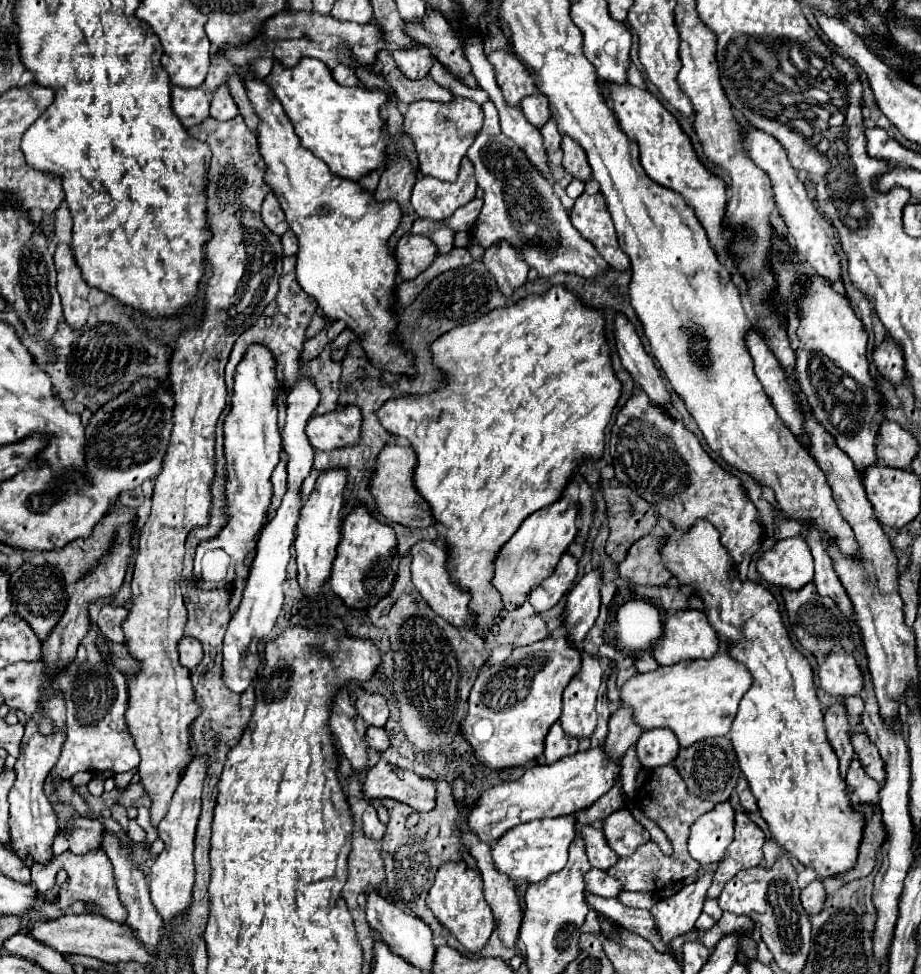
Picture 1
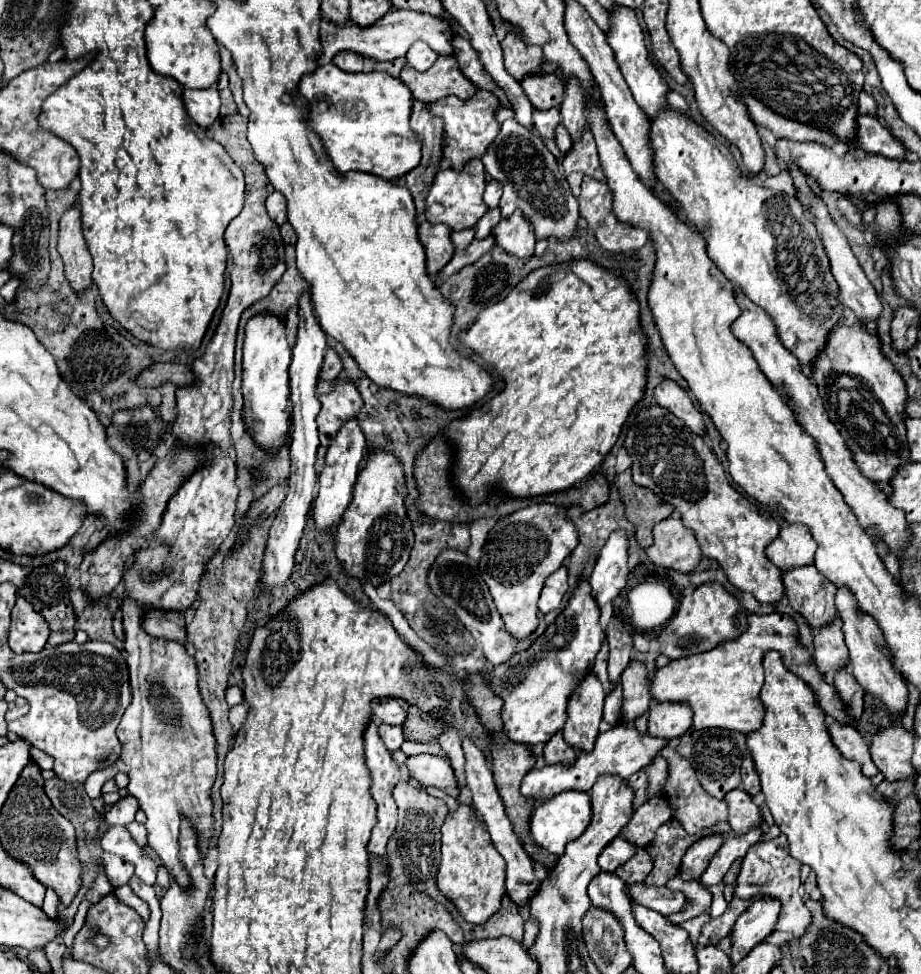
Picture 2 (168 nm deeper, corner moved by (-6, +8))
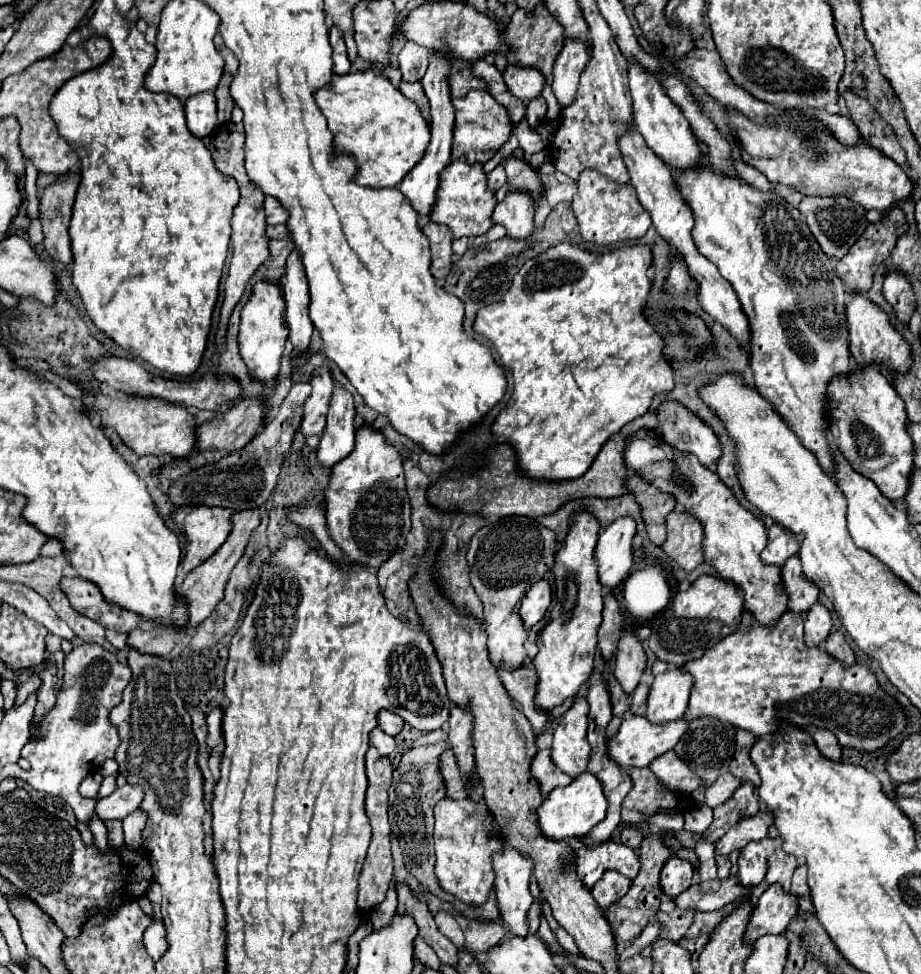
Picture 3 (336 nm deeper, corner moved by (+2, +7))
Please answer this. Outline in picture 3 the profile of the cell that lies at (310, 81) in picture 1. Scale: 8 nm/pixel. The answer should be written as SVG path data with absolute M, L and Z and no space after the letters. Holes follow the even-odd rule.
M371 69L349 75L333 75L333 79L325 87L315 91L315 103L327 117L329 131L333 133L335 153L347 153L355 159L357 173L353 175L353 181L359 185L395 187L425 153L425 147L429 143L429 125L421 117L421 111L397 87L393 87L387 77L375 75Z

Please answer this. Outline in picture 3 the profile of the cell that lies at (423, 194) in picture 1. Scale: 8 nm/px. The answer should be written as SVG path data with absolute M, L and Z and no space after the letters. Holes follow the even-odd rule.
M457 159L457 161L451 161L439 173L439 189L437 189L437 197L431 207L429 219L433 223L447 225L455 239L457 237L477 237L477 235L483 235L493 225L489 217L495 205L497 205L497 199L487 189L487 177L483 173L483 165Z

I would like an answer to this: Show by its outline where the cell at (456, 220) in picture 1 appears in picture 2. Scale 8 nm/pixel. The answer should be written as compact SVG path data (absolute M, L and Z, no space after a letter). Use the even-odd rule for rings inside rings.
M491 180L487 184L487 188L485 188L483 200L485 200L485 204L489 208L497 208L499 206L499 198L501 198L501 184L497 184L497 180Z

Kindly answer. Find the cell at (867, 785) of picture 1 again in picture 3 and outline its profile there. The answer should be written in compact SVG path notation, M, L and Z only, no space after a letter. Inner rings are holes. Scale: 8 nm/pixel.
M813 727L813 729L809 729L809 733L813 735L813 741L817 743L819 751L821 751L827 759L831 759L831 761L841 761L841 757L843 757L843 747L841 747L841 743L837 741L837 737L835 737L833 733L829 733L829 729L817 729L817 727Z

